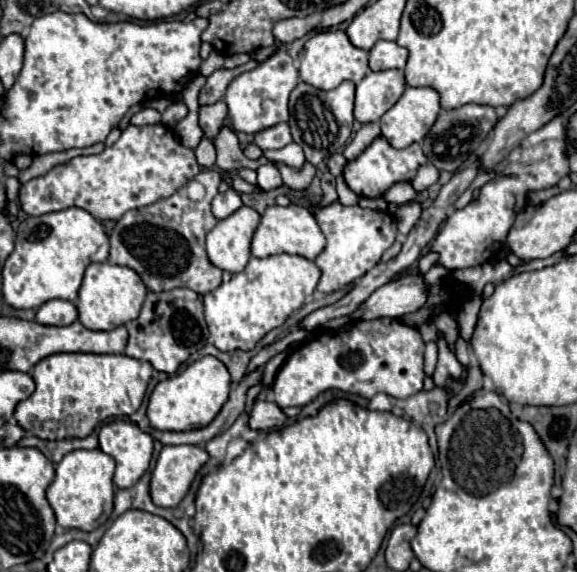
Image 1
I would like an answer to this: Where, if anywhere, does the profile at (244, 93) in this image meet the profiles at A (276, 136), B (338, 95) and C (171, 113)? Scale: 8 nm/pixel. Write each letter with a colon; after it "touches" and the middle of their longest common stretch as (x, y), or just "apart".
A: touches (269, 127)
B: touches (288, 101)
C: apart

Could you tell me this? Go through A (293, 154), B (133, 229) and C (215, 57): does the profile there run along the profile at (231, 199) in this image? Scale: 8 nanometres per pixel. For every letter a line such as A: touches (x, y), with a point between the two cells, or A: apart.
A: apart
B: touches (211, 207)
C: apart

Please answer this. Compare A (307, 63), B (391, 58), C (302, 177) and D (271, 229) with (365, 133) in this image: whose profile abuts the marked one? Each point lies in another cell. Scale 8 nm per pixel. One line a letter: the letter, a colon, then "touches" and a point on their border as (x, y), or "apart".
A: apart
B: apart
C: apart
D: apart

